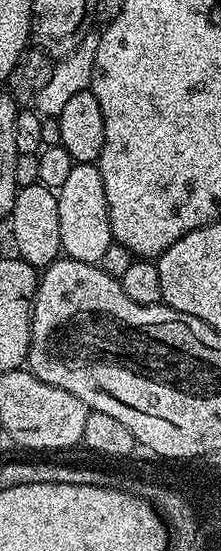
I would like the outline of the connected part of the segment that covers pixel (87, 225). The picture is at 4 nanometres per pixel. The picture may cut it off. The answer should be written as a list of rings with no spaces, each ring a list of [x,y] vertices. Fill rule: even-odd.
[[[73,163],[68,179],[57,191],[58,224],[61,225],[61,251],[80,263],[98,264],[106,249],[113,245],[106,204],[105,185],[95,163]]]

